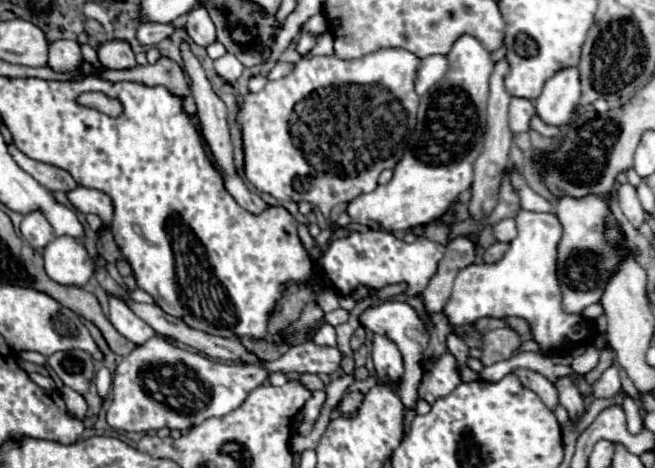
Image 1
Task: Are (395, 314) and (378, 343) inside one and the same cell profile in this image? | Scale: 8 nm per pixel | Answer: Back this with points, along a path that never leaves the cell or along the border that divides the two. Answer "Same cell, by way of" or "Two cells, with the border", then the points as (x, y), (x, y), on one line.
Two cells, with the border (374, 335), (388, 336), (390, 340), (393, 340), (398, 345), (399, 351), (402, 353), (404, 375), (397, 389)

